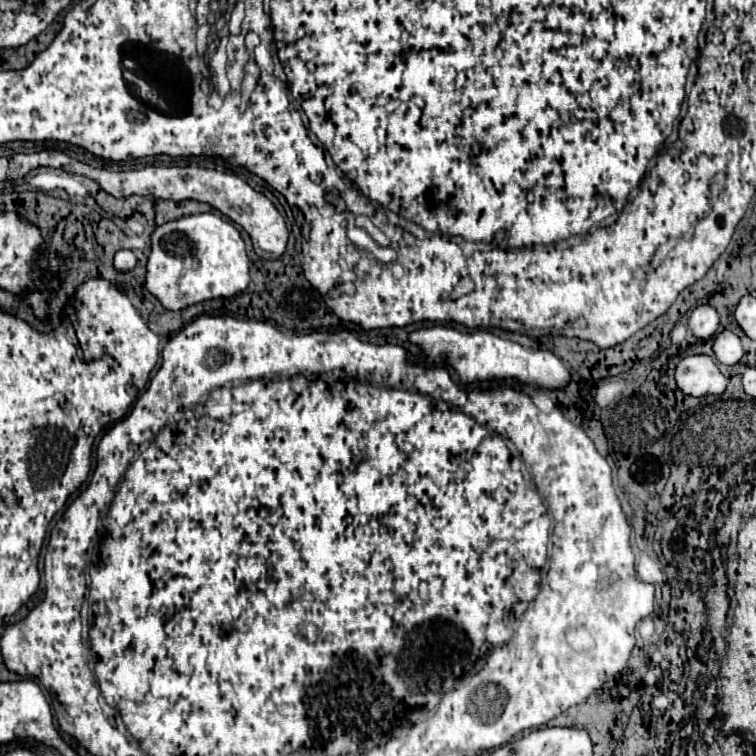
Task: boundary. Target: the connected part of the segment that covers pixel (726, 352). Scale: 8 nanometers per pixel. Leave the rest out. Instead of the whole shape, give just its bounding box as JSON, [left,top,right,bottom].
[712,330,744,366]

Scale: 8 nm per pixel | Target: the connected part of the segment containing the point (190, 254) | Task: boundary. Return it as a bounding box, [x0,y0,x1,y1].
[146,212,250,310]

